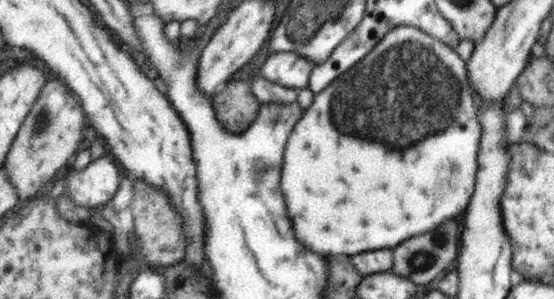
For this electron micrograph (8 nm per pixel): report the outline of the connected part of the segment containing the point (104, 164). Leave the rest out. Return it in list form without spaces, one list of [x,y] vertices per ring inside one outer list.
[[[105,154],[97,161],[93,160],[87,169],[73,170],[69,173],[66,195],[77,206],[96,208],[111,202],[121,180],[119,167]]]

